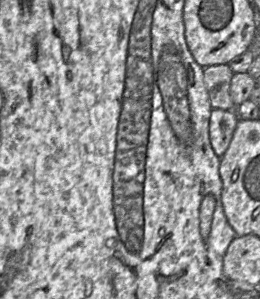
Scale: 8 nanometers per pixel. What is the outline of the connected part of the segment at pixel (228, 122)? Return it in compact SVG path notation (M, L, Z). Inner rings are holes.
M212 108L209 119L209 140L213 151L219 158L226 152L238 120L236 108L235 110Z

